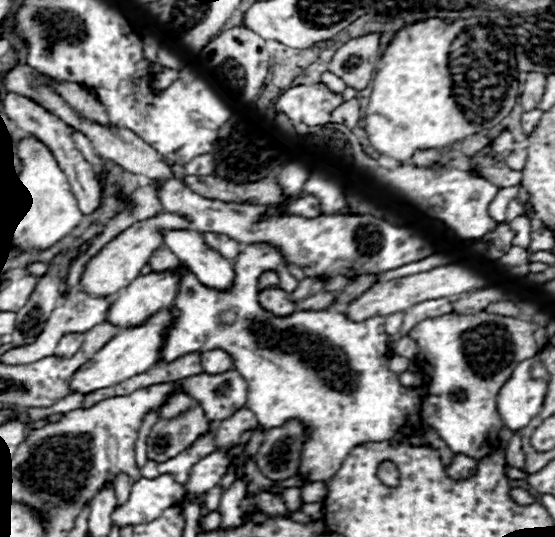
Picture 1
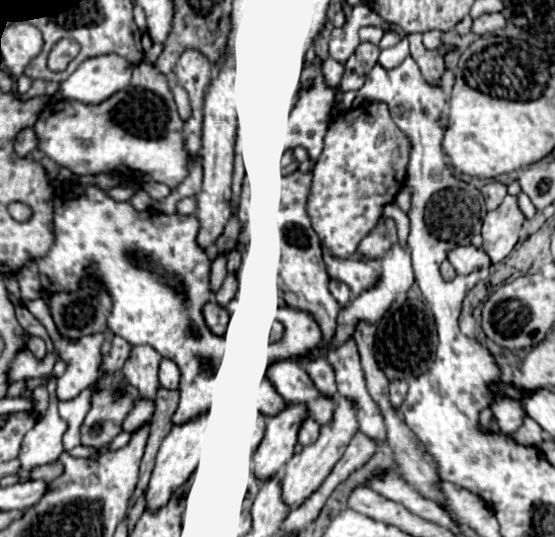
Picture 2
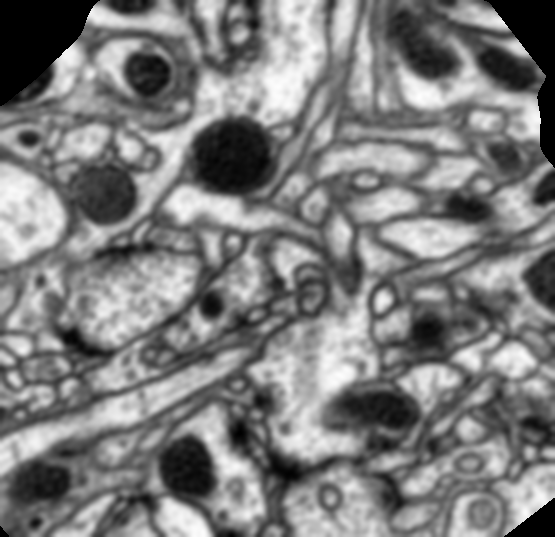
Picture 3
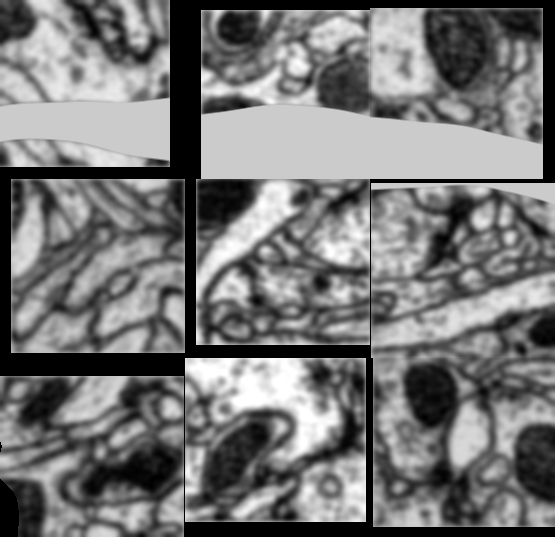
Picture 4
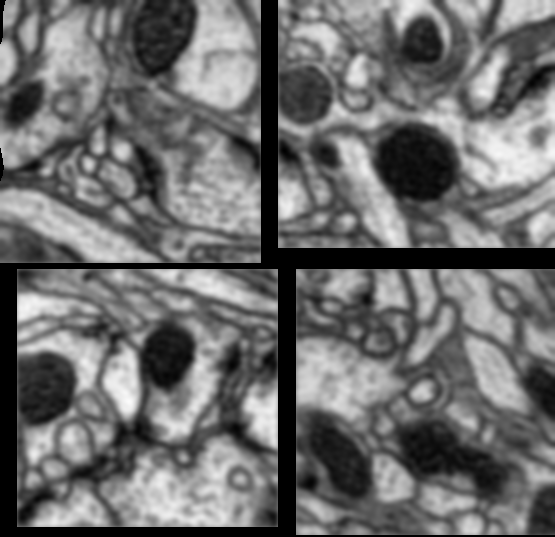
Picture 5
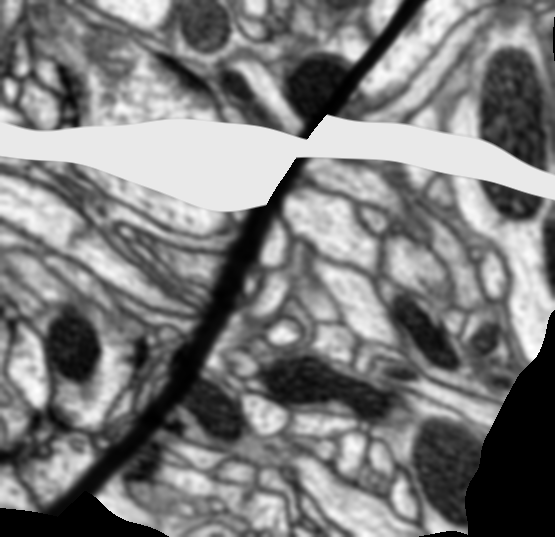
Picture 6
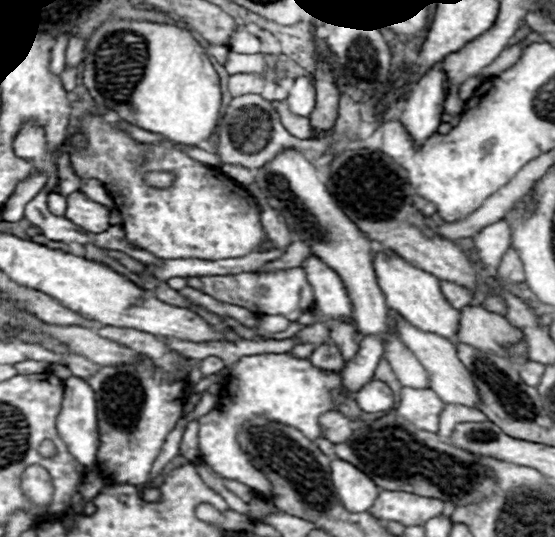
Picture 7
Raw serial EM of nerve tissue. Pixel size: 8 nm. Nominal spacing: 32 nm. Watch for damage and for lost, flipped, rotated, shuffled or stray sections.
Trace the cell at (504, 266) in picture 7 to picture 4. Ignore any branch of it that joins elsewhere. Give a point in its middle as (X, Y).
(59, 230)

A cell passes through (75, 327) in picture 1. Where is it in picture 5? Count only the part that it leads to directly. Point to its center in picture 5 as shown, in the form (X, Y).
(551, 343)

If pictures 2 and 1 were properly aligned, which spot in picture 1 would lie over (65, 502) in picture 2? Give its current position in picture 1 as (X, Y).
(91, 473)

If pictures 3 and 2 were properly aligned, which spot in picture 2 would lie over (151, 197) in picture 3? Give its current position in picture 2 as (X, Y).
(420, 249)

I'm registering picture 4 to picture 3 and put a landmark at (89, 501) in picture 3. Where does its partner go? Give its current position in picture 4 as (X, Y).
(528, 358)

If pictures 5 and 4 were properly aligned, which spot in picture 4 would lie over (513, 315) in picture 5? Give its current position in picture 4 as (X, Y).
(109, 299)

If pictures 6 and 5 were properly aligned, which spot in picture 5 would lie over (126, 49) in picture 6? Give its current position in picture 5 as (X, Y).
(203, 133)

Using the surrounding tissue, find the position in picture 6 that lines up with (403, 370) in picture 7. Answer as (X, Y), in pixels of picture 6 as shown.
(314, 306)

